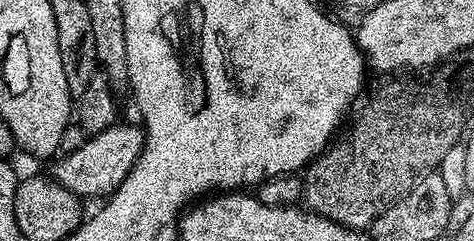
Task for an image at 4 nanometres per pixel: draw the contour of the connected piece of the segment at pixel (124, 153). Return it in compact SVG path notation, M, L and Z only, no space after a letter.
M116 123L100 133L87 136L79 149L59 156L53 162L55 163L53 180L60 182L65 189L72 191L80 199L87 199L86 197L102 199L117 191L120 183L124 183L124 179L138 161L138 156L142 154L144 140L143 130L137 124L134 124L135 126L122 124Z

